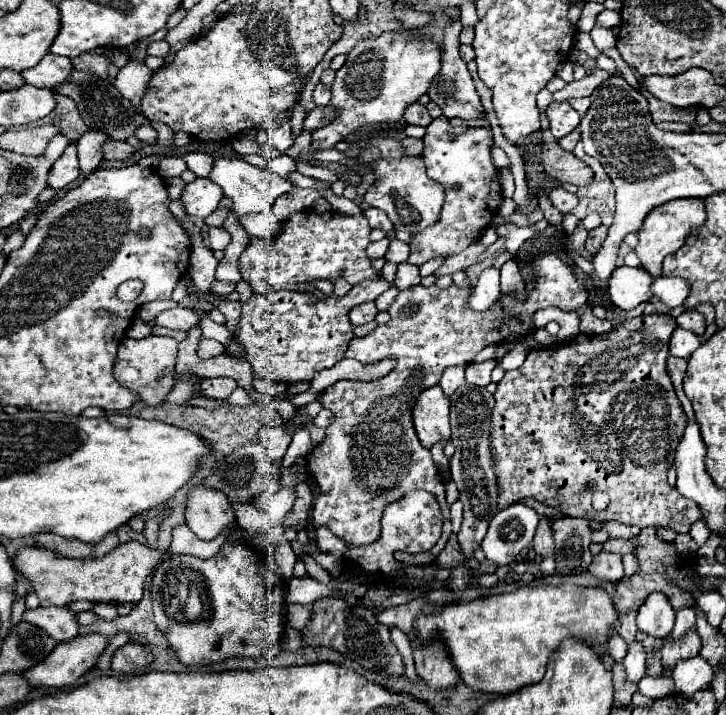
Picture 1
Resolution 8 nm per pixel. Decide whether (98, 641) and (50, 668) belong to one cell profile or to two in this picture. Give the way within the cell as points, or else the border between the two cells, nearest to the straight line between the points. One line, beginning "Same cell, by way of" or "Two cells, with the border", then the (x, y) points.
Same cell, by way of (54, 672)

